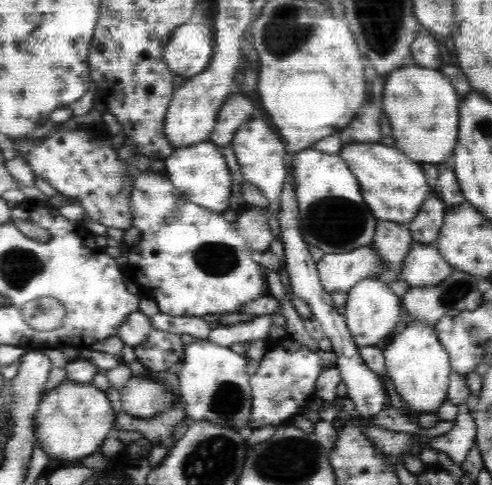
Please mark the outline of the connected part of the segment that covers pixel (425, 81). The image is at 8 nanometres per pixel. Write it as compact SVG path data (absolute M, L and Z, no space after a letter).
M412 63L412 66L396 68L394 72L390 72L390 76L386 76L382 108L392 124L392 137L396 140L396 146L412 160L430 162L430 164L448 162L458 142L458 104L460 104L460 96L452 88L450 80L434 69L418 68L418 65Z

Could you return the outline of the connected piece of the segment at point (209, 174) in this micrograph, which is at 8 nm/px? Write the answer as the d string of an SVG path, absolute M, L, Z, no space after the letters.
M202 141L177 148L165 160L165 166L172 185L181 191L190 203L199 204L200 207L217 213L224 213L229 209L233 181L224 155L220 153L216 143Z

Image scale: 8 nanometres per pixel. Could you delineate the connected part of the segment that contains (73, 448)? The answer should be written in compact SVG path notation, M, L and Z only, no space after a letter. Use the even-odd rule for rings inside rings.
M64 381L43 394L34 417L34 436L42 450L54 458L84 458L96 455L112 430L115 412L106 397L105 391L98 389L92 383L75 383ZM56 446L64 448L56 448Z

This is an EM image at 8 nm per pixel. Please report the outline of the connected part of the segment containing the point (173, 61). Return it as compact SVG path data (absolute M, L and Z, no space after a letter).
M201 23L181 24L170 37L163 58L169 70L185 79L204 72L214 54L212 26Z

